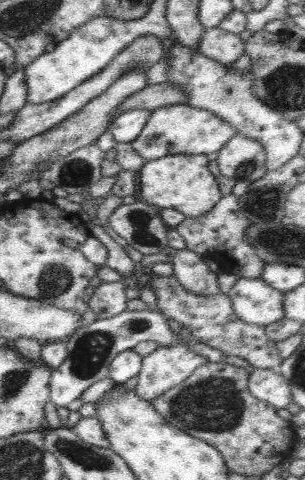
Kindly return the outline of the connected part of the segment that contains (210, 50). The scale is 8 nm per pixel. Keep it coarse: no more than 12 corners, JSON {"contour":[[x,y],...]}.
{"contour":[[217,26],[199,42],[203,56],[231,66],[243,54],[239,35]]}

